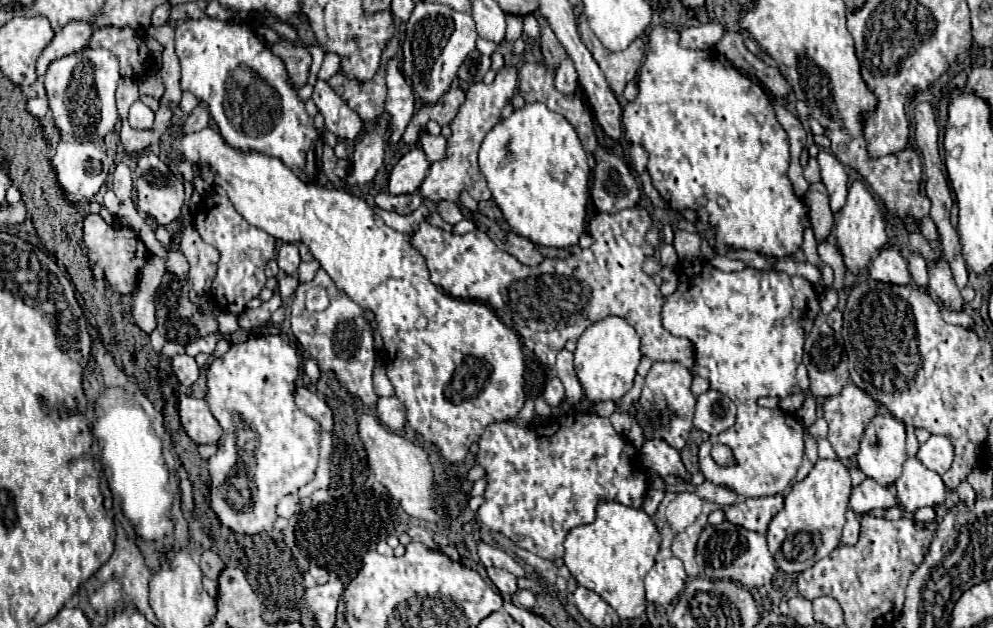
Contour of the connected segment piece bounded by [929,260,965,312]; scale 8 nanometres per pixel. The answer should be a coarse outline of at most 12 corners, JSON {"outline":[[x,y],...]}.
{"outline":[[943,260],[929,270],[929,288],[953,312],[965,302]]}

